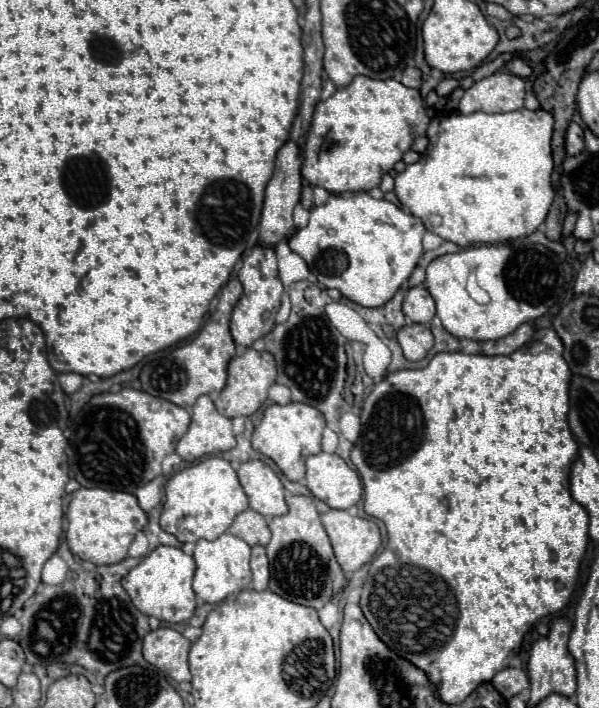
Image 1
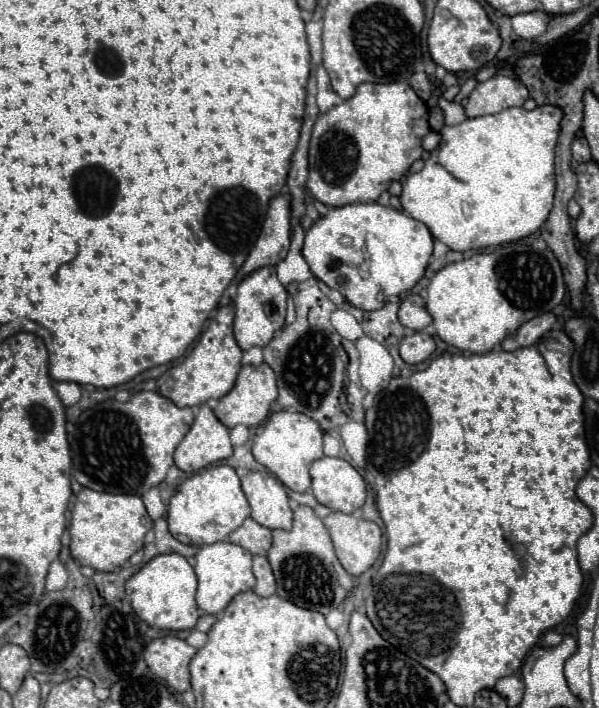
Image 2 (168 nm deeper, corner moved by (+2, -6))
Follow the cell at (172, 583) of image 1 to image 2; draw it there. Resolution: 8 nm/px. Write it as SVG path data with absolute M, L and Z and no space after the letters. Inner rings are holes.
M160 554L152 558L126 582L126 594L132 602L134 612L150 626L168 632L190 630L196 626L198 620L198 606L194 600L196 574L190 562L180 554Z

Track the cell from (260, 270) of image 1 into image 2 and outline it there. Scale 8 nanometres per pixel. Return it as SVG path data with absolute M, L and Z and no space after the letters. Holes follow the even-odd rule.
M264 266L248 274L240 286L238 296L234 300L236 316L234 316L234 338L242 350L250 350L254 346L266 346L274 332L282 328L286 316L286 288L278 282L274 266Z

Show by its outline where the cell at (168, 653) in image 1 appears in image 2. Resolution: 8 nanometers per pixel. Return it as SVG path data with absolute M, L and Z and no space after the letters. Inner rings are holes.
M162 636L152 640L144 650L144 660L148 668L162 678L172 690L186 692L190 690L190 674L188 664L196 648L186 644L176 636Z

